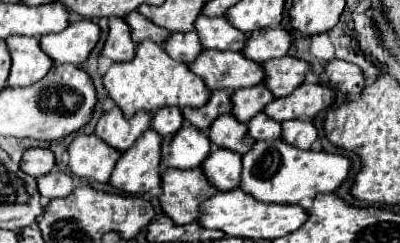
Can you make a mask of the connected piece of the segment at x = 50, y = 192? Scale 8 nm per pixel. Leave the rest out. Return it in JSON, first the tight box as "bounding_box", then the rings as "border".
{"bounding_box":[36,171,74,199],"border":[[[58,171],[58,173],[48,173],[36,179],[38,181],[38,191],[46,199],[56,199],[56,197],[68,197],[74,189],[72,177]]]}

